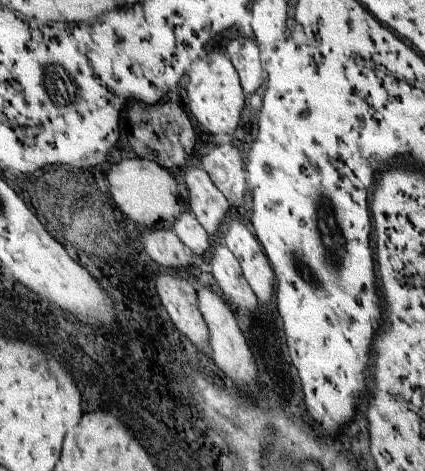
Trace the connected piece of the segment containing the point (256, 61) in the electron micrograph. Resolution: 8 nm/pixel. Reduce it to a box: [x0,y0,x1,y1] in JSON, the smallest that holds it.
[227,38,263,94]

